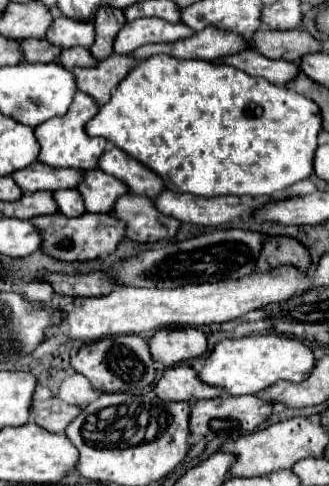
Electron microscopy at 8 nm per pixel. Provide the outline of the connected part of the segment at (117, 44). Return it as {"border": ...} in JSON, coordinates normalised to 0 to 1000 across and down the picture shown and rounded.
{"border":[[[426,37],[407,45],[389,45],[347,82],[347,107],[353,111],[401,111],[413,99],[438,91],[474,91],[474,86],[535,86],[553,78],[584,74],[590,62],[565,49],[511,49],[486,37]]]}

